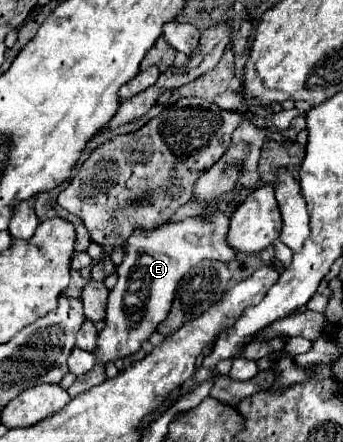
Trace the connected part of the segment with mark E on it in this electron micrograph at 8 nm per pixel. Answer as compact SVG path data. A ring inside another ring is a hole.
M218 213L206 221L202 221L202 217L186 217L180 223L166 223L152 231L134 231L124 245L124 261L116 271L118 283L108 297L106 327L98 335L98 347L94 349L96 363L114 363L120 357L140 351L142 343L148 341L158 323L166 319L176 285L190 267L202 259L228 263L236 257L234 249L226 245L228 221L226 215Z

